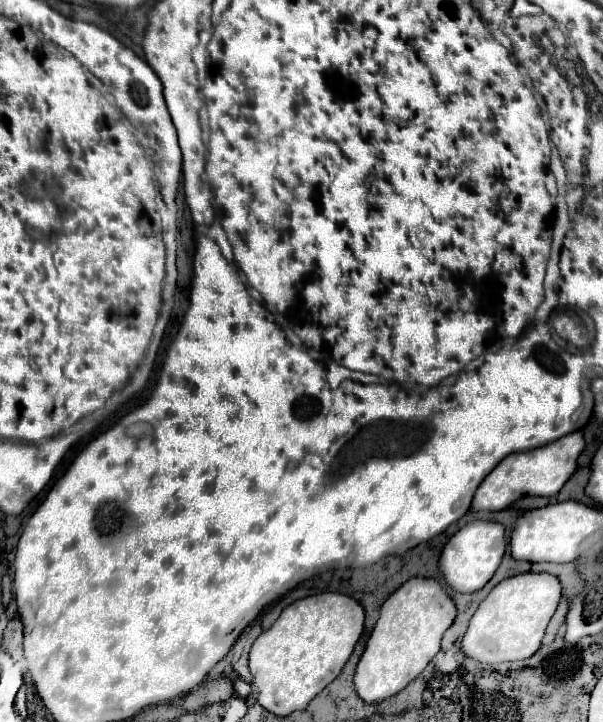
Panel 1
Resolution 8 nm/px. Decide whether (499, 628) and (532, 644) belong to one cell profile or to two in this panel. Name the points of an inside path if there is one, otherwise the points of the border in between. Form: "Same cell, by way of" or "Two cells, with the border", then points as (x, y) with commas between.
Same cell, by way of (516, 629)

